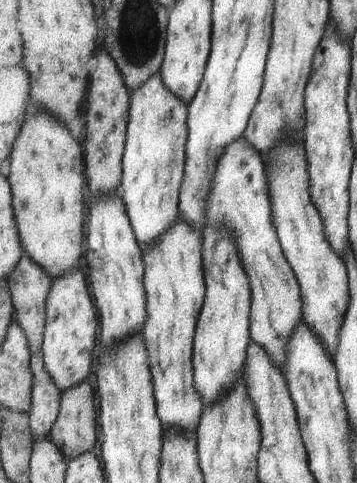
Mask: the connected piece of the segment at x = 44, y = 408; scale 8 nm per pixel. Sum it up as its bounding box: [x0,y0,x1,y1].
[30,351,63,441]

